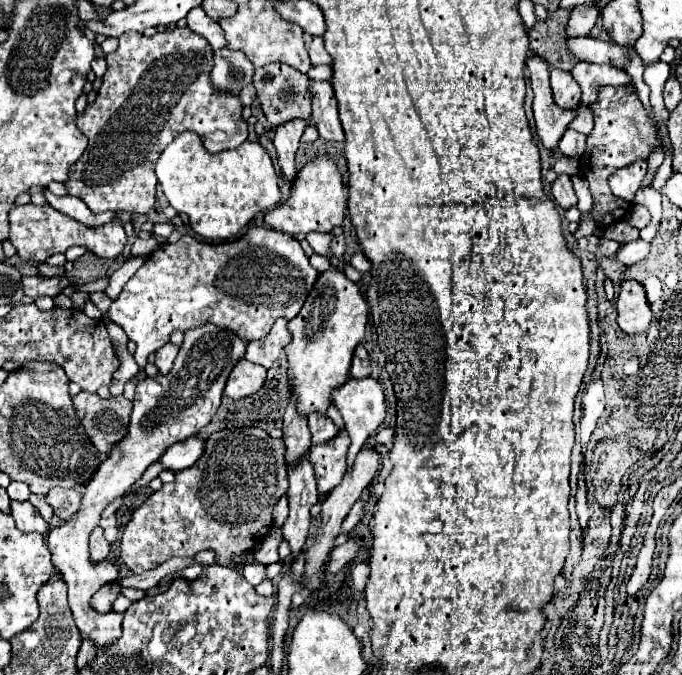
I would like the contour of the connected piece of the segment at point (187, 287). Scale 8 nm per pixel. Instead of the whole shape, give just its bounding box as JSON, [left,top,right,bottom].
[108,226,318,384]

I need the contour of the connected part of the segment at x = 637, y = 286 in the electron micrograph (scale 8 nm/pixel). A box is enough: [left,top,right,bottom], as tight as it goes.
[616,280,652,334]

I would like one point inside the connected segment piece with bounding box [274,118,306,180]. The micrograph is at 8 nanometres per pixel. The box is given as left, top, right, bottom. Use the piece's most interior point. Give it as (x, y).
(288, 135)

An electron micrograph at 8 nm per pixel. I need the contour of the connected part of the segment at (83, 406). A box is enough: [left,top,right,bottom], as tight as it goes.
[72,390,132,456]

